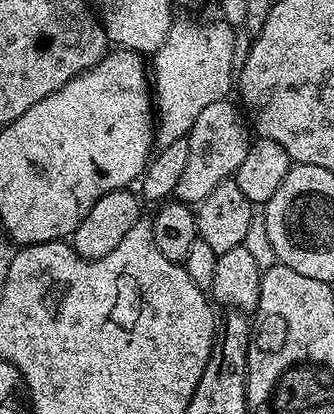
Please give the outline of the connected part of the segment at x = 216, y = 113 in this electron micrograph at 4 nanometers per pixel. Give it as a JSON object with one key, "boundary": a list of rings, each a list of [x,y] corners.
{"boundary":[[[224,98],[215,103],[210,103],[194,119],[194,126],[188,132],[186,138],[189,158],[186,159],[185,170],[182,171],[181,178],[175,184],[173,193],[175,200],[180,200],[184,204],[200,204],[203,200],[204,189],[212,189],[220,185],[221,182],[229,180],[236,173],[238,167],[242,165],[243,160],[246,159],[246,152],[248,152],[252,142],[252,133],[241,108],[234,101],[233,103],[231,101],[233,100]]]}

